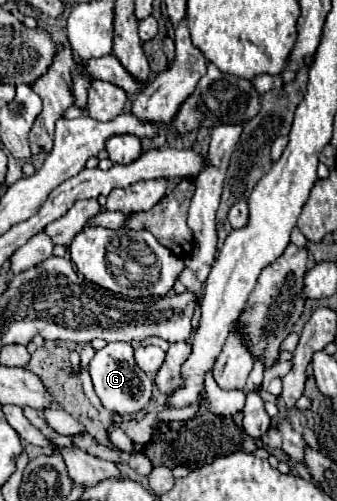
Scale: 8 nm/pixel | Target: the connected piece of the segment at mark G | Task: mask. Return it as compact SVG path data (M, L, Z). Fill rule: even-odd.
M109 343L101 351L97 351L89 363L89 375L93 379L93 387L101 405L111 413L137 413L151 401L153 379L137 367L133 359L133 347L129 343Z

